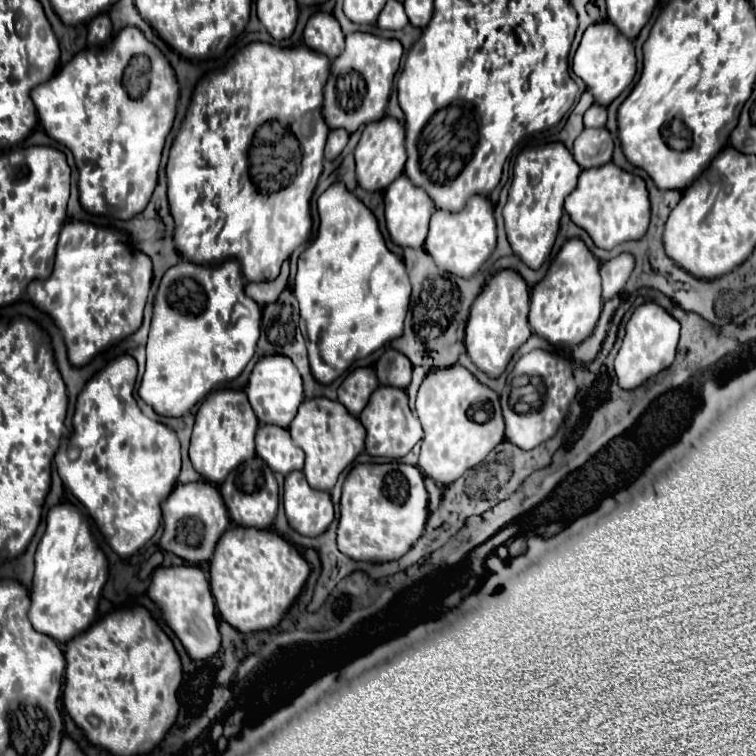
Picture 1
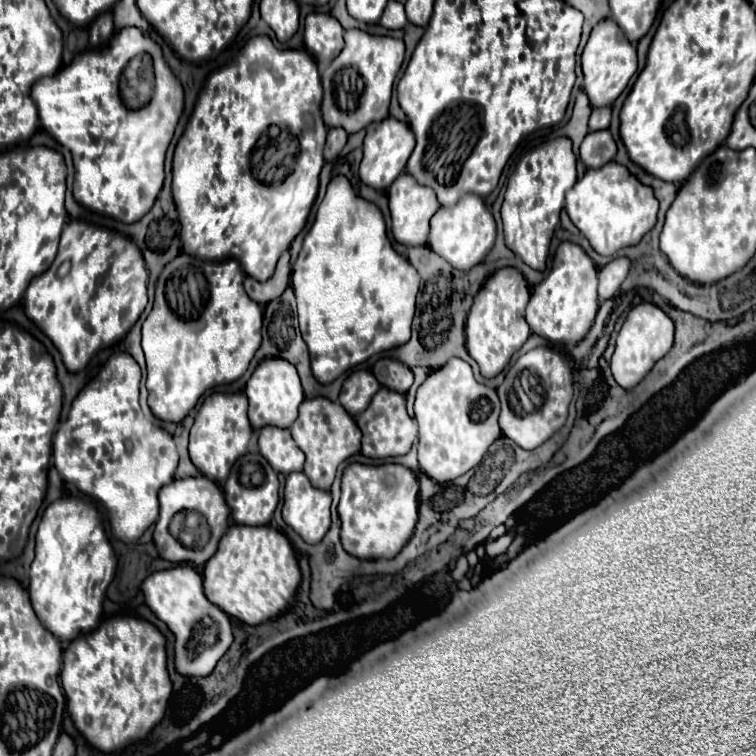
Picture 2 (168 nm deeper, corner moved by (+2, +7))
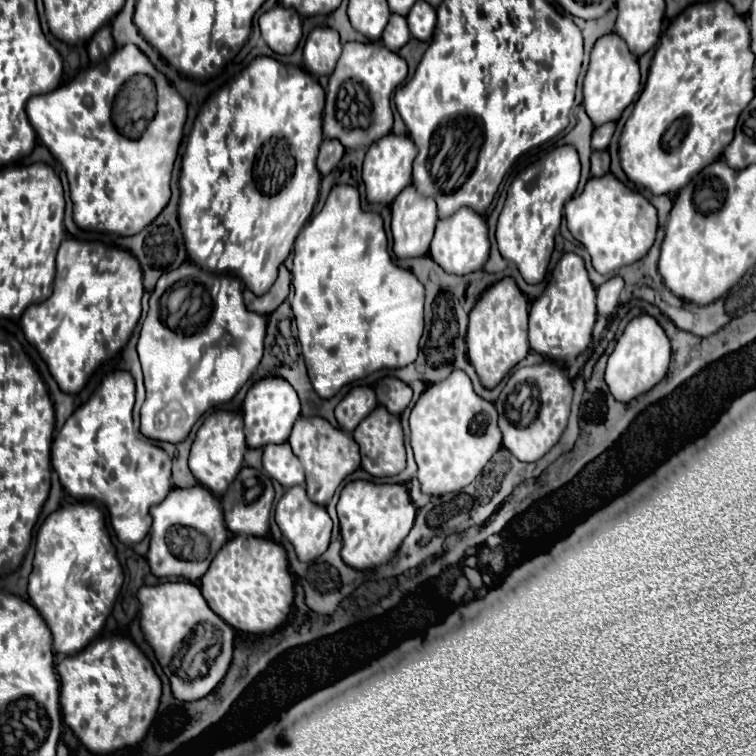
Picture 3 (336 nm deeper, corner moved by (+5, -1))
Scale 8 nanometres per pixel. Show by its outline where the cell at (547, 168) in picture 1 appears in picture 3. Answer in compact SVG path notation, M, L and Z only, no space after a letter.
M562 145L549 150L546 155L519 172L504 203L498 219L496 239L500 255L516 263L526 283L540 283L546 275L550 255L554 251L554 235L560 229L564 203L574 195L580 181L580 159L576 147Z

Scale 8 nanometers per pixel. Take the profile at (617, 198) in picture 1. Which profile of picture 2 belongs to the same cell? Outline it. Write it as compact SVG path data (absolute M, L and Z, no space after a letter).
M615 161L599 167L599 169L587 169L583 179L579 179L571 191L567 191L565 195L565 209L569 219L573 221L573 225L589 239L591 247L601 253L601 255L613 255L617 253L621 247L627 245L635 245L641 241L641 237L655 225L657 221L657 209L659 203L653 195L653 189L649 185L643 185L633 173L629 173L629 169L625 165L619 165Z

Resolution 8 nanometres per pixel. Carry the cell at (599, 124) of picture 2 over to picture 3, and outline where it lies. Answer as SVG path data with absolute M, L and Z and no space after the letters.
M606 123L602 127L596 127L592 133L592 149L594 151L604 151L610 145L610 139L614 135L614 123Z

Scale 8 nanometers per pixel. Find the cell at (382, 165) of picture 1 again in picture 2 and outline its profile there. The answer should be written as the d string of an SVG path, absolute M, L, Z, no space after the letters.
M387 117L383 121L371 123L367 127L367 135L363 141L363 161L359 165L361 181L377 191L385 191L395 181L395 177L403 173L413 147L415 147L415 135L411 133L407 123L397 121L395 117Z

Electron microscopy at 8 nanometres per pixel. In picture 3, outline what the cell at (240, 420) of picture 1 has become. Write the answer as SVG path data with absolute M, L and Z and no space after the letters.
M216 411L212 413L204 425L198 429L198 435L192 443L190 451L190 471L198 479L202 487L212 491L216 497L224 495L228 485L236 479L236 475L242 469L242 459L246 453L246 441L244 441L244 423L242 415L228 413L228 411Z

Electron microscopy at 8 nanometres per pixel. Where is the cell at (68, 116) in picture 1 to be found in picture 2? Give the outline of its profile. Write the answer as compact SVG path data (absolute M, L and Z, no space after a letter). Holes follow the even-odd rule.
M137 27L117 31L109 47L77 53L73 61L31 87L43 129L73 155L73 195L83 207L107 213L123 223L135 223L149 209L163 187L165 151L183 113L183 87L167 67L161 47ZM149 53L155 67L151 101L133 111L119 95L119 75L131 57Z

